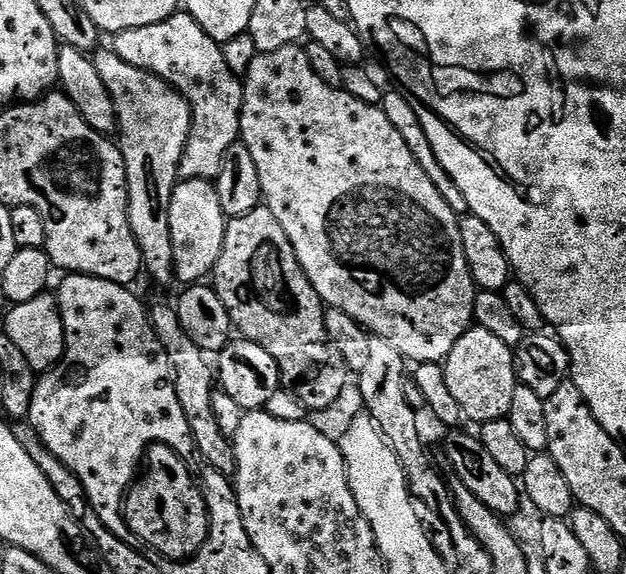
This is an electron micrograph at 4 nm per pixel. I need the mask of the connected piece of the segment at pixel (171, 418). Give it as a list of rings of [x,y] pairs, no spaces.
[[[69,274],[64,278],[66,280],[62,282],[61,289],[55,292],[55,299],[58,308],[61,309],[61,321],[65,327],[65,355],[62,356],[60,364],[48,373],[49,384],[38,382],[33,388],[33,397],[29,403],[27,420],[41,436],[47,450],[51,450],[51,454],[55,454],[55,458],[59,458],[59,462],[63,462],[63,466],[67,466],[71,470],[71,474],[75,474],[75,478],[79,478],[79,482],[83,482],[83,490],[87,494],[89,504],[95,510],[95,514],[99,514],[99,522],[103,522],[103,526],[107,526],[107,530],[111,530],[111,534],[115,534],[115,538],[133,544],[135,537],[129,531],[124,510],[126,493],[129,492],[139,472],[139,469],[137,470],[137,456],[139,458],[144,457],[146,451],[155,444],[166,444],[173,448],[182,459],[189,462],[197,456],[197,447],[193,441],[191,426],[187,426],[183,406],[179,406],[179,394],[177,393],[177,387],[172,382],[173,370],[169,363],[169,356],[163,350],[161,340],[157,337],[157,331],[153,329],[150,313],[147,308],[141,305],[140,298],[135,293],[129,292],[133,290],[130,290],[126,285],[116,284],[110,280],[100,280],[97,276]]]

